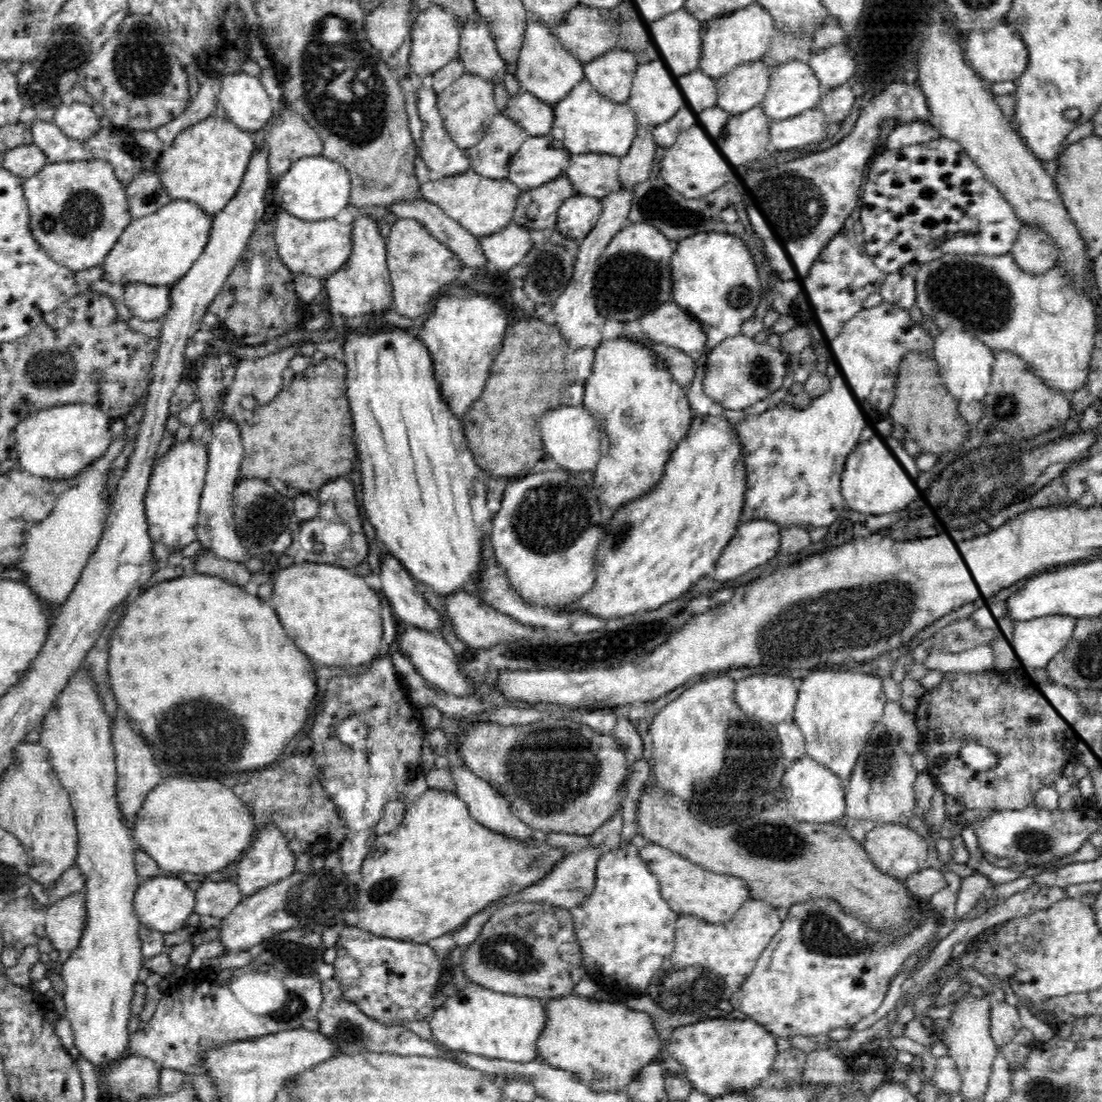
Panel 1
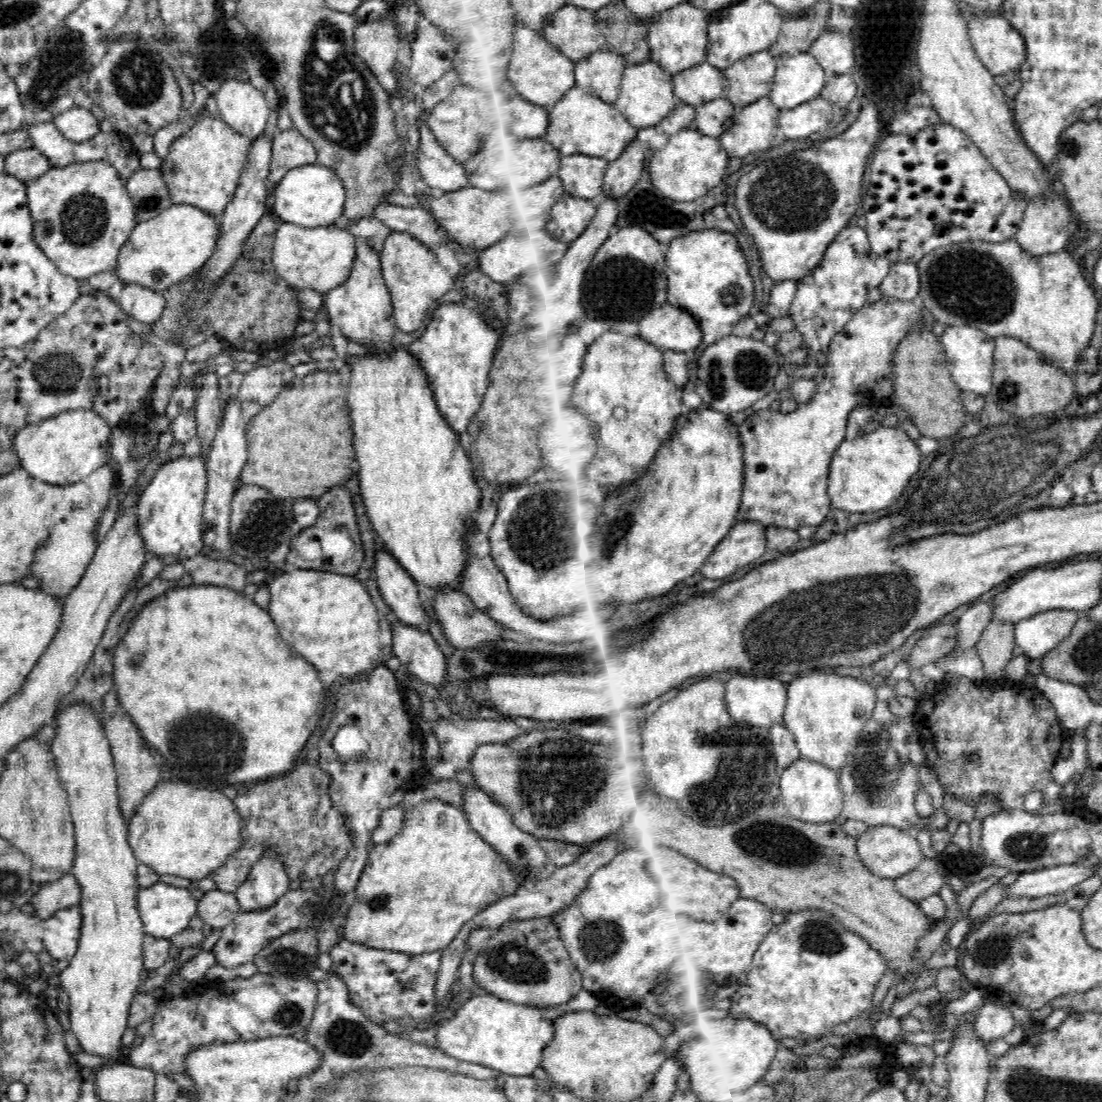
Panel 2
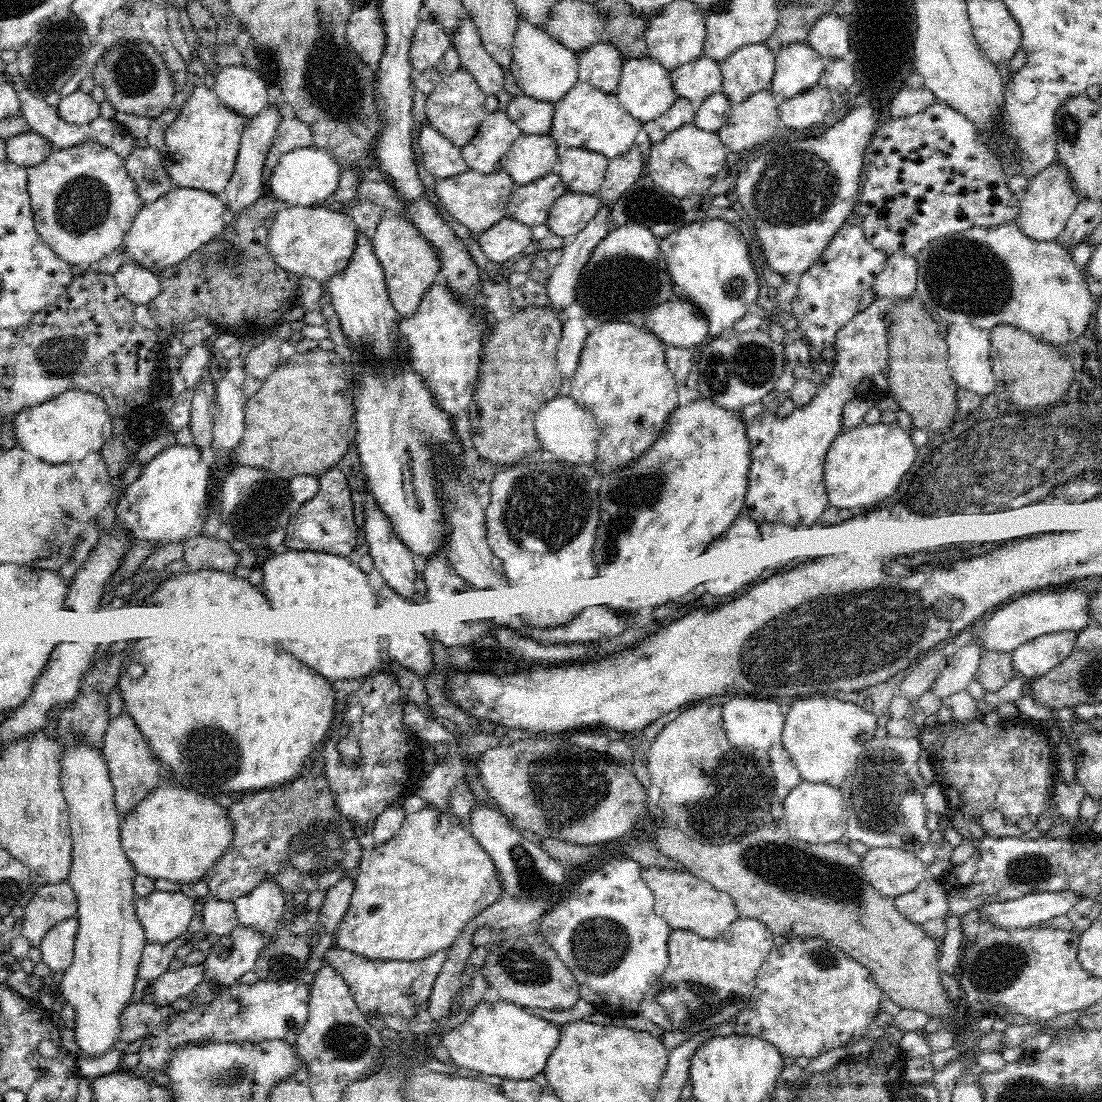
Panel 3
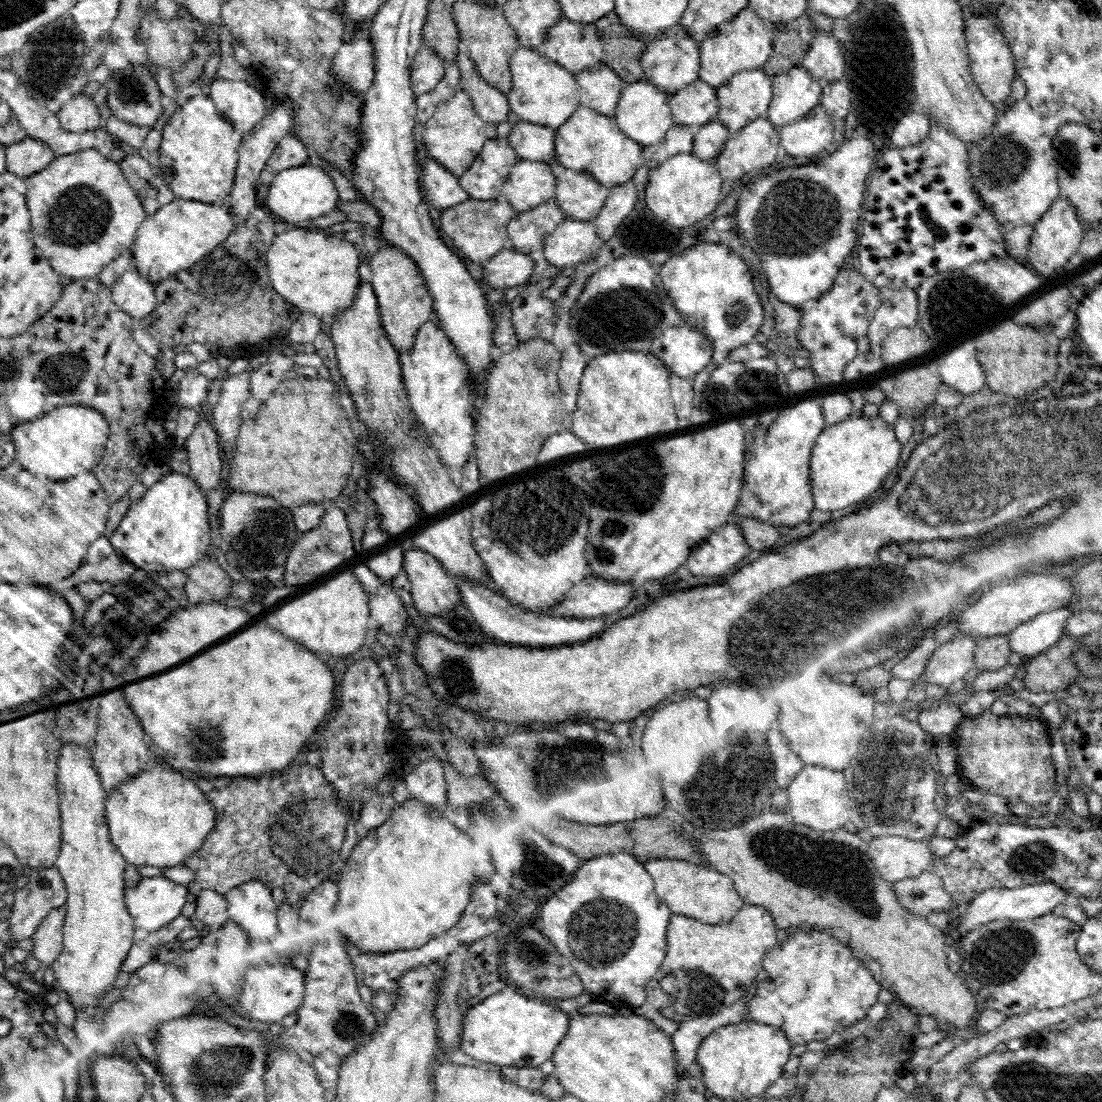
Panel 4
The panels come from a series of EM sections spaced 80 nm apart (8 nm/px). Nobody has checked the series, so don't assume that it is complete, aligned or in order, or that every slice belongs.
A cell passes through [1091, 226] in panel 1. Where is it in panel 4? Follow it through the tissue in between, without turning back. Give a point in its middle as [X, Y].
[1089, 177]

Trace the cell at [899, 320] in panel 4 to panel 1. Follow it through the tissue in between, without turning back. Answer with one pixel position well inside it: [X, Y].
[900, 289]

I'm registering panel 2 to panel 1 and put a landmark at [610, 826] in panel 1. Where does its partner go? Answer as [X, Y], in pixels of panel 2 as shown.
[609, 834]

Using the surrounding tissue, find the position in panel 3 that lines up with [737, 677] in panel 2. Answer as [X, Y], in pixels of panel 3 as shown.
[739, 695]

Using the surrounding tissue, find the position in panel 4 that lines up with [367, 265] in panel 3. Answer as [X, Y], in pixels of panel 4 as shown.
[365, 290]

